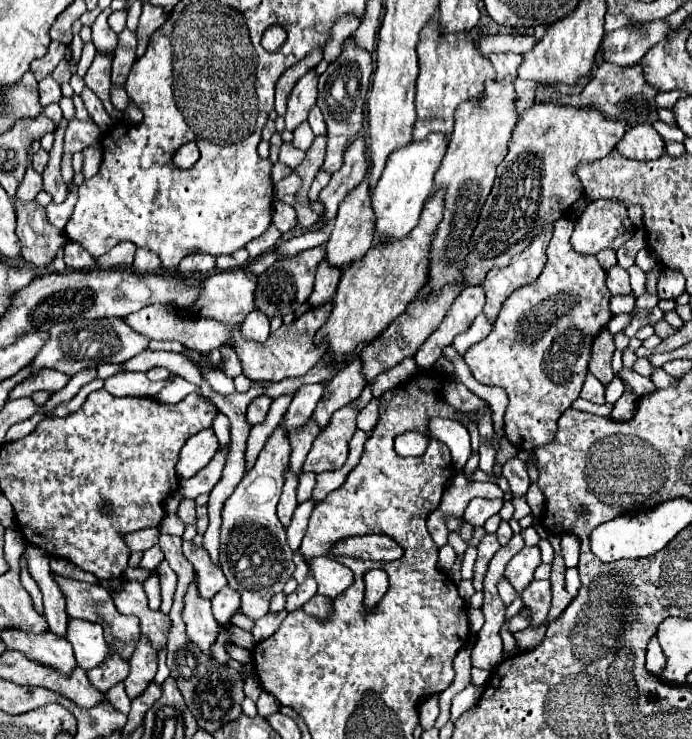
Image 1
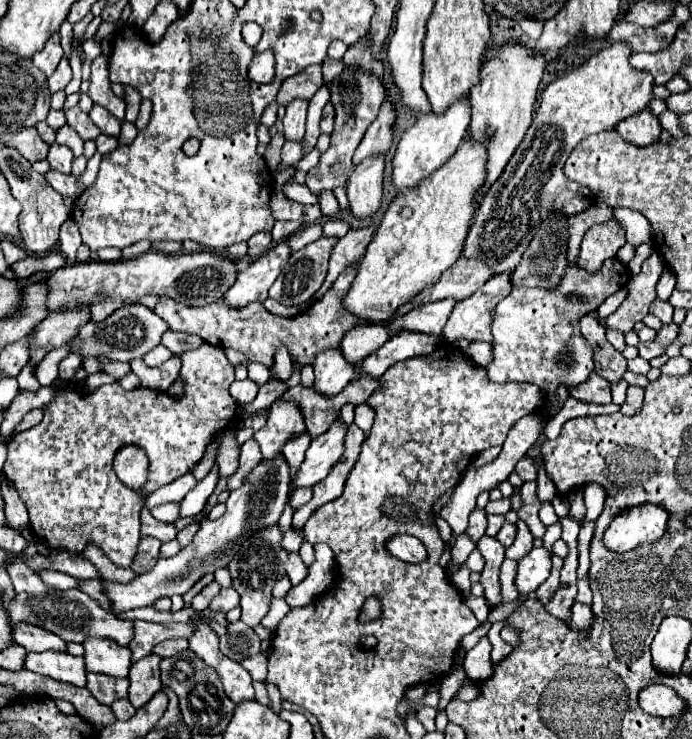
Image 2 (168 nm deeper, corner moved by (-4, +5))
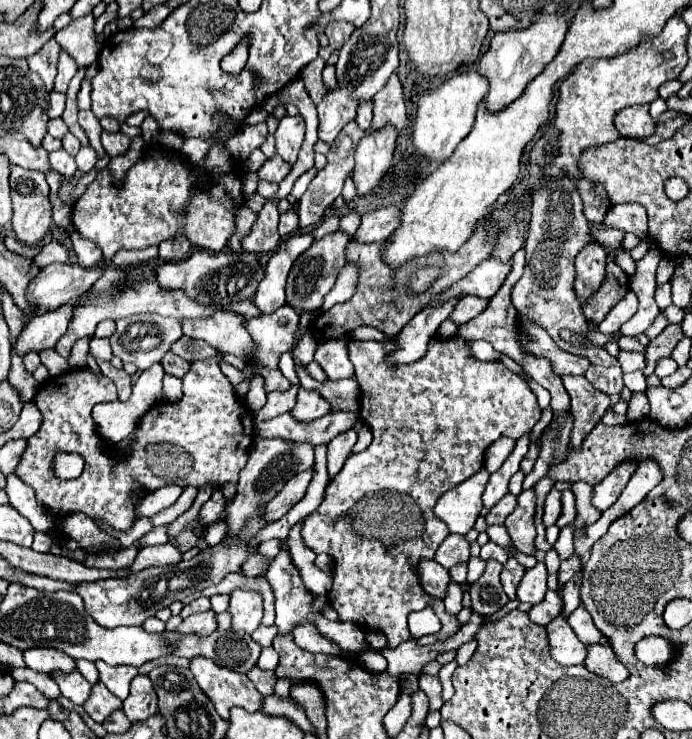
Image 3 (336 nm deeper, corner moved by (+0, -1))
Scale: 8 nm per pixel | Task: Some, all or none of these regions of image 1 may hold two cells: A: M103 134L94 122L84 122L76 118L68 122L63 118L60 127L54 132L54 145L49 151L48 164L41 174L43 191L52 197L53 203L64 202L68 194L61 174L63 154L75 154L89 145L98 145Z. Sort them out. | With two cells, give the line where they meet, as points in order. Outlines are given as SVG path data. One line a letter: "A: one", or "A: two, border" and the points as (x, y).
A: two, border (69, 122), (63, 132), (63, 153)

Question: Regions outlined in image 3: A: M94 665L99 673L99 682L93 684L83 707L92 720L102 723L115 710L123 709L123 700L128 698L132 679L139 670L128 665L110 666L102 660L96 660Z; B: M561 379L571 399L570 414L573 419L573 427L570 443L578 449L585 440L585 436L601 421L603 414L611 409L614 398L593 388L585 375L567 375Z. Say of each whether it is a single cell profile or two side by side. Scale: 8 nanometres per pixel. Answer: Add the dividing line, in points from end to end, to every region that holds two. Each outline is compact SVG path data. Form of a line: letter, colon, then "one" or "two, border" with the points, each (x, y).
A: two, border (99, 682), (101, 681), (122, 700)
B: one

